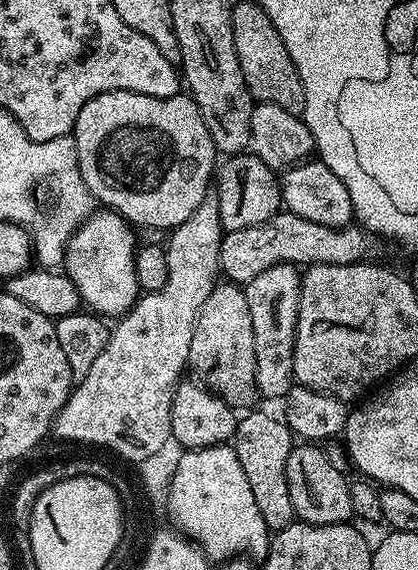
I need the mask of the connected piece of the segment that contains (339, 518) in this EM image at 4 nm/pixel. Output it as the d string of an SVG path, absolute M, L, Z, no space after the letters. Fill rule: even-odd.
M292 446L289 461L285 461L285 477L289 481L289 497L293 500L296 520L329 525L346 523L352 518L351 489L349 479L346 479L348 476L344 472L333 469L333 461L329 461L326 450L322 446Z

